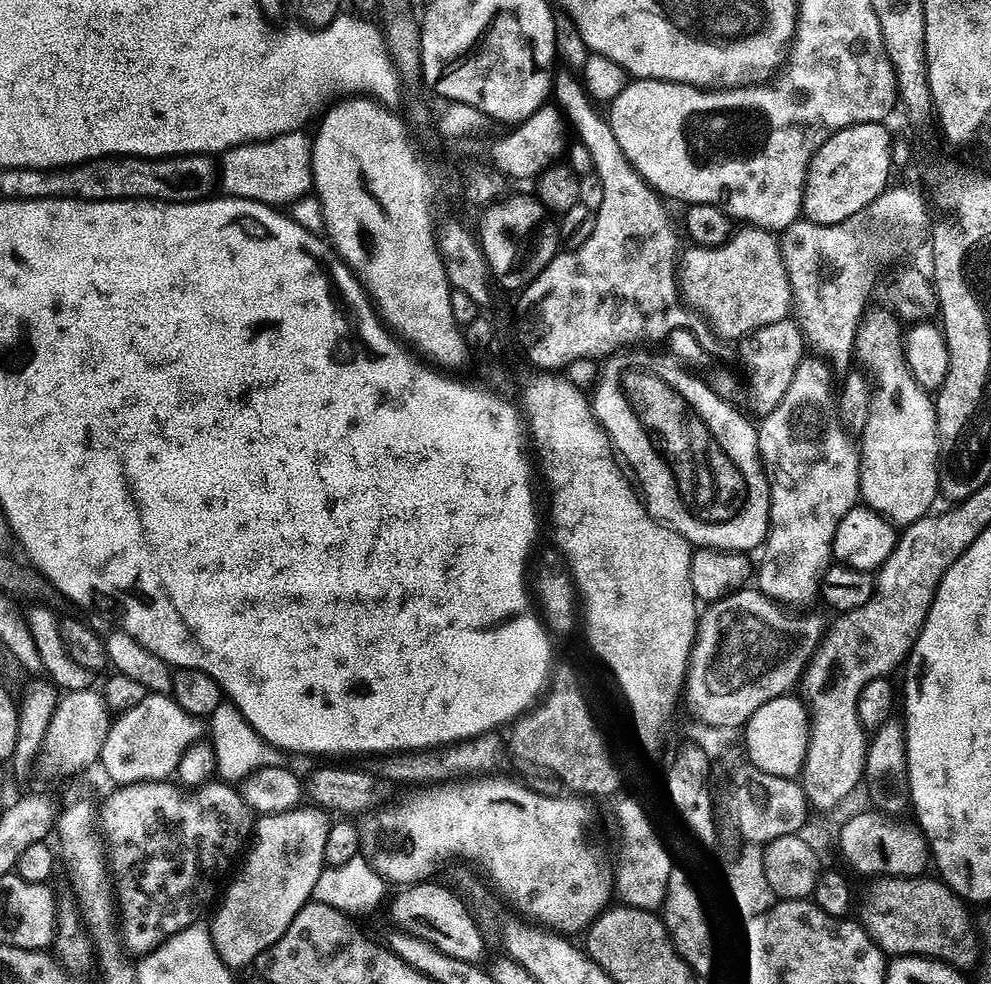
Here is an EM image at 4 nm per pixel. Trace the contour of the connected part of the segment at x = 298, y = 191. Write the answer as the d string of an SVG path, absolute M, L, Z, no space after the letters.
M296 129L268 140L240 144L221 153L218 184L227 197L284 206L306 196L312 189L312 141L307 131Z

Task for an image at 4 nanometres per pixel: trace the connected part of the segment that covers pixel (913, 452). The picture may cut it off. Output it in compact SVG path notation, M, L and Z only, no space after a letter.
M874 308L865 311L856 332L855 355L859 363L861 360L865 364L863 367L874 381L869 418L858 444L860 494L867 507L884 513L897 525L907 526L933 511L932 503L940 492L936 405L933 397L916 381L906 362L901 321L892 312L893 317Z

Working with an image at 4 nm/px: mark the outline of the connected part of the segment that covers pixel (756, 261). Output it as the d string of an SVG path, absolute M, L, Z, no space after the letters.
M767 228L741 229L717 248L688 246L678 260L678 288L687 307L703 316L717 337L737 341L770 322L789 319L792 312L792 286L779 239Z

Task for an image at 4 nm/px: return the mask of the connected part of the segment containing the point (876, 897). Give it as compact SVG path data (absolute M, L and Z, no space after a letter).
M881 875L868 888L862 923L878 947L889 957L930 956L956 962L972 948L969 905L943 880L922 876Z

